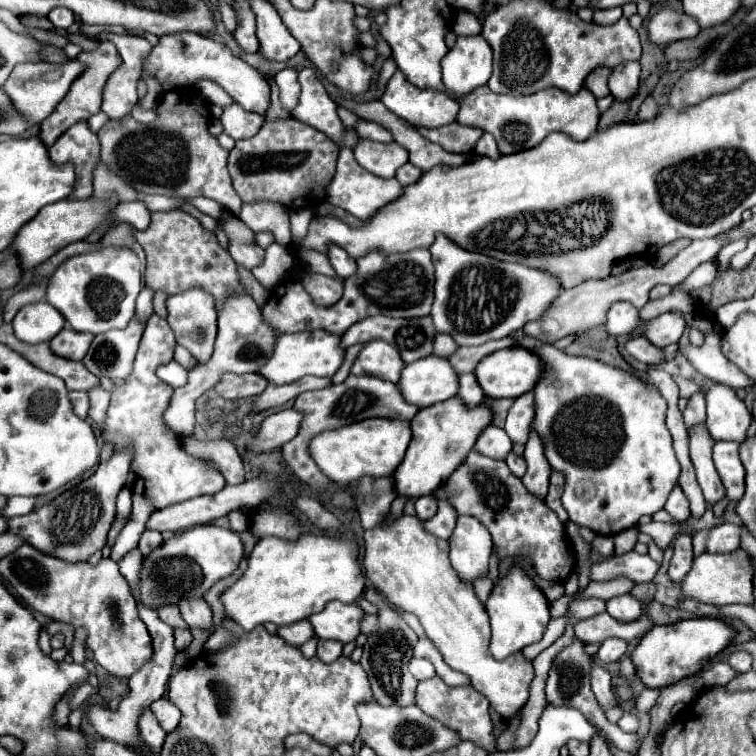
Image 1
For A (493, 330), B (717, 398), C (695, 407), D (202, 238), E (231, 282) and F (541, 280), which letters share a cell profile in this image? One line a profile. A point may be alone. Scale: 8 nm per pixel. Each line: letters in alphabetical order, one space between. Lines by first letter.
A F
B
C
D E

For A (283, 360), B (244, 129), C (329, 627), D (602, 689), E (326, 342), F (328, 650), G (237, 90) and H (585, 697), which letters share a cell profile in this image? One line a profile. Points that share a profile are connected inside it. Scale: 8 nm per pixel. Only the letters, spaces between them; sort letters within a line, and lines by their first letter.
A E
B
C
D
F
G
H

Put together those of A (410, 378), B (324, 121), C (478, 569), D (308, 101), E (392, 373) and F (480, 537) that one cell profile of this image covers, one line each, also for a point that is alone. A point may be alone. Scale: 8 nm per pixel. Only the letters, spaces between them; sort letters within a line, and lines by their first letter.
A
B D
C F
E

